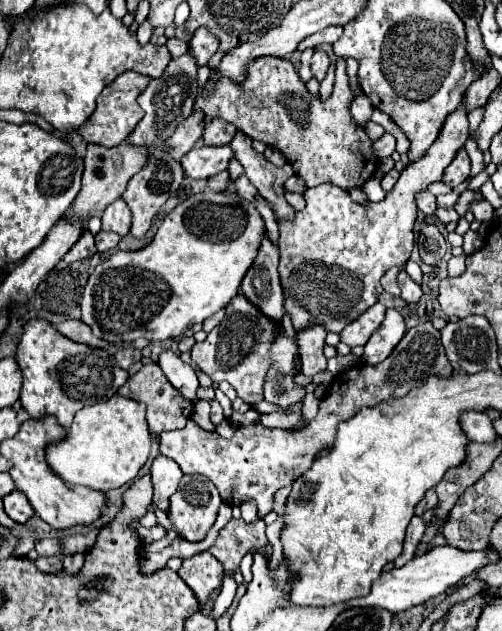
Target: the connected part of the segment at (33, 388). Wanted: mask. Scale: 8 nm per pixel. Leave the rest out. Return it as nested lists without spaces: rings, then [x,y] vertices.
[[[32,319],[24,325],[24,333],[16,349],[16,361],[24,377],[20,393],[22,407],[32,419],[54,415],[64,429],[70,427],[76,411],[110,399],[130,377],[128,371],[116,365],[114,355],[104,349],[92,349],[70,341],[46,319]]]

